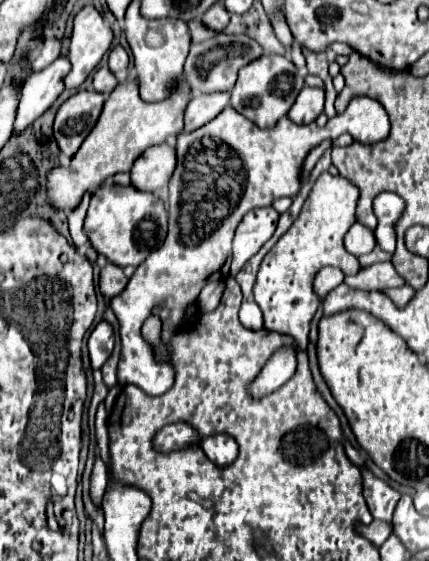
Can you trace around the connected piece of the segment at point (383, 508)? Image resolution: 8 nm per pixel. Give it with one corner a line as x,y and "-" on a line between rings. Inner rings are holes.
362,468
362,482
364,482
364,498
372,516
376,520
390,522
400,494
392,490
386,482
376,478
368,468

